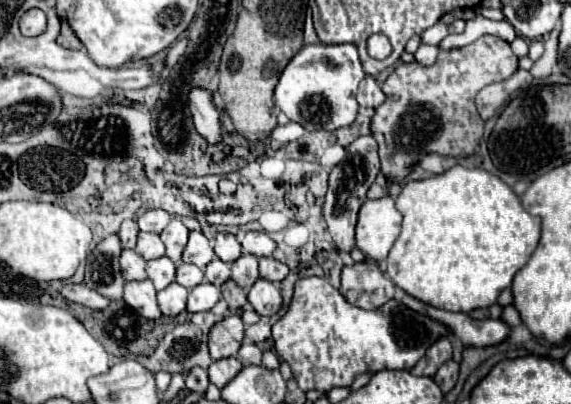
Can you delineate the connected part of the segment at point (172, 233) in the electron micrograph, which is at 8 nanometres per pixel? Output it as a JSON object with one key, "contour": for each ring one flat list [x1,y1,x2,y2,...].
{"contour":[[174,218,174,220,166,226,166,230,162,230,160,238,162,238,162,242,166,244,166,256,168,256,174,264,180,264,184,246,186,246,186,242,188,242,188,228,180,222,180,218]]}

